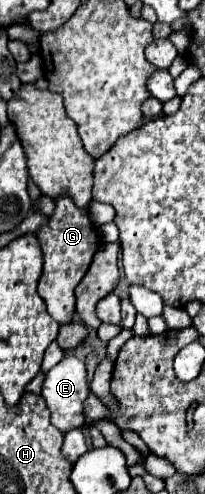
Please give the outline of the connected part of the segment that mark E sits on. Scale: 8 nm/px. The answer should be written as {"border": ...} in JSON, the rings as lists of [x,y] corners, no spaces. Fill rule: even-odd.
{"border":[[[74,354],[64,356],[44,378],[42,384],[42,398],[46,400],[46,406],[52,414],[52,424],[60,428],[60,432],[70,432],[74,428],[84,426],[84,400],[90,394],[88,378],[86,378],[86,364],[76,358]]]}

